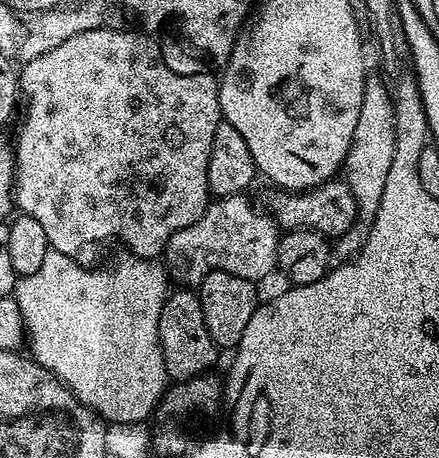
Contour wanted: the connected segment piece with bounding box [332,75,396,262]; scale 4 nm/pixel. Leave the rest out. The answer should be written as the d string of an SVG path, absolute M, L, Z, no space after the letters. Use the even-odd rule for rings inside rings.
M369 75L364 81L362 114L354 130L352 149L346 154L342 179L354 194L358 216L356 223L345 236L339 237L332 244L332 259L336 262L347 262L362 250L364 240L368 237L369 221L375 217L382 202L382 190L386 186L386 173L390 171L390 162L396 149L396 117L394 115L394 96L378 77Z

